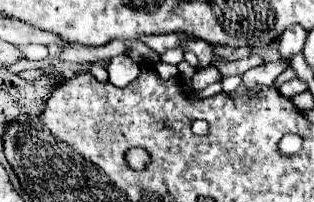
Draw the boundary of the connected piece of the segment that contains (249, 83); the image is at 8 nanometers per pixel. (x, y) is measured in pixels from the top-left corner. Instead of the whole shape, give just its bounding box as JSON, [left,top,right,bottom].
[243,61,287,89]

